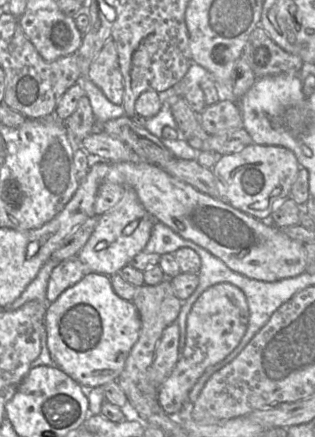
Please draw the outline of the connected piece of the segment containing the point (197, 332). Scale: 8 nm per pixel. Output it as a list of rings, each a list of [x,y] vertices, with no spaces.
[[[218,283],[205,290],[187,316],[183,351],[168,378],[158,388],[158,402],[168,415],[177,414],[207,368],[224,360],[242,340],[249,322],[245,294],[230,283]]]

